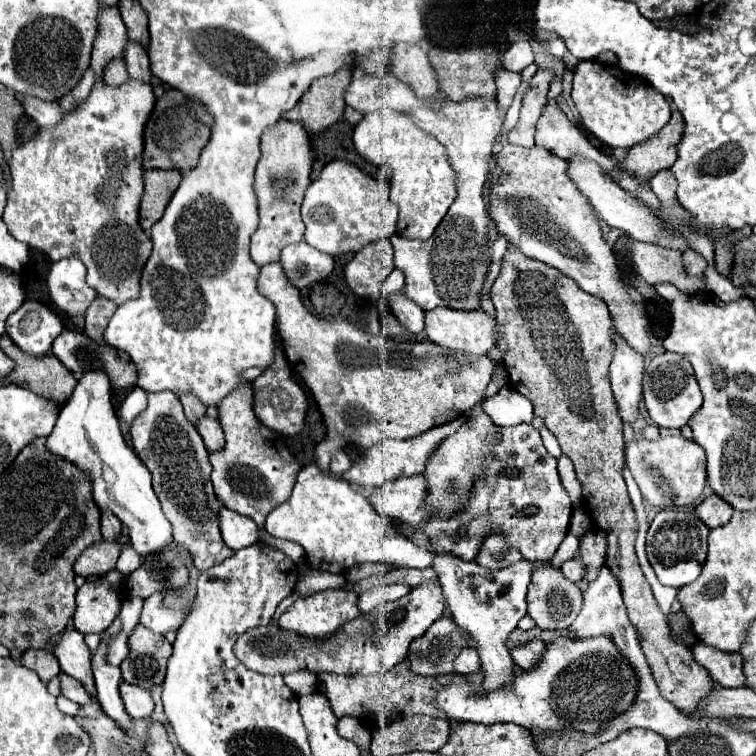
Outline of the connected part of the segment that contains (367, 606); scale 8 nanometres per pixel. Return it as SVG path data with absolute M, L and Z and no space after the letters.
M406 584L374 586L374 588L370 588L370 590L364 590L364 592L358 596L358 608L360 608L362 612L370 612L370 610L374 610L374 608L380 606L380 604L400 600L400 598L406 596L408 592L410 592L410 586L406 586Z

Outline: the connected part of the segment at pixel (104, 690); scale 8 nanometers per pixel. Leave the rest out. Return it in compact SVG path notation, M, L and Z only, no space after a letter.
M116 618L108 630L102 634L102 642L98 646L98 650L92 656L92 668L94 668L94 680L96 680L96 690L98 690L98 702L104 708L104 712L116 720L124 730L130 728L130 716L124 710L118 686L122 682L120 676L120 668L112 666L104 660L104 652L108 646L108 636L116 636L116 632L120 632L120 618Z

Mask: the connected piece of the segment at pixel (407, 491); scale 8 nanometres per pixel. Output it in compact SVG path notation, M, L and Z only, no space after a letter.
M422 474L404 476L400 480L388 480L376 488L370 496L372 506L388 520L418 526L434 510L426 504L428 484Z

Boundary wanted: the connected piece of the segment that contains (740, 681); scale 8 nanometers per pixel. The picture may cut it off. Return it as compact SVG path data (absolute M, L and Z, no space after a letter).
M696 644L694 658L710 672L712 680L718 680L718 684L722 684L724 688L746 686L746 676L742 672L742 656L738 652L728 654L704 644Z

